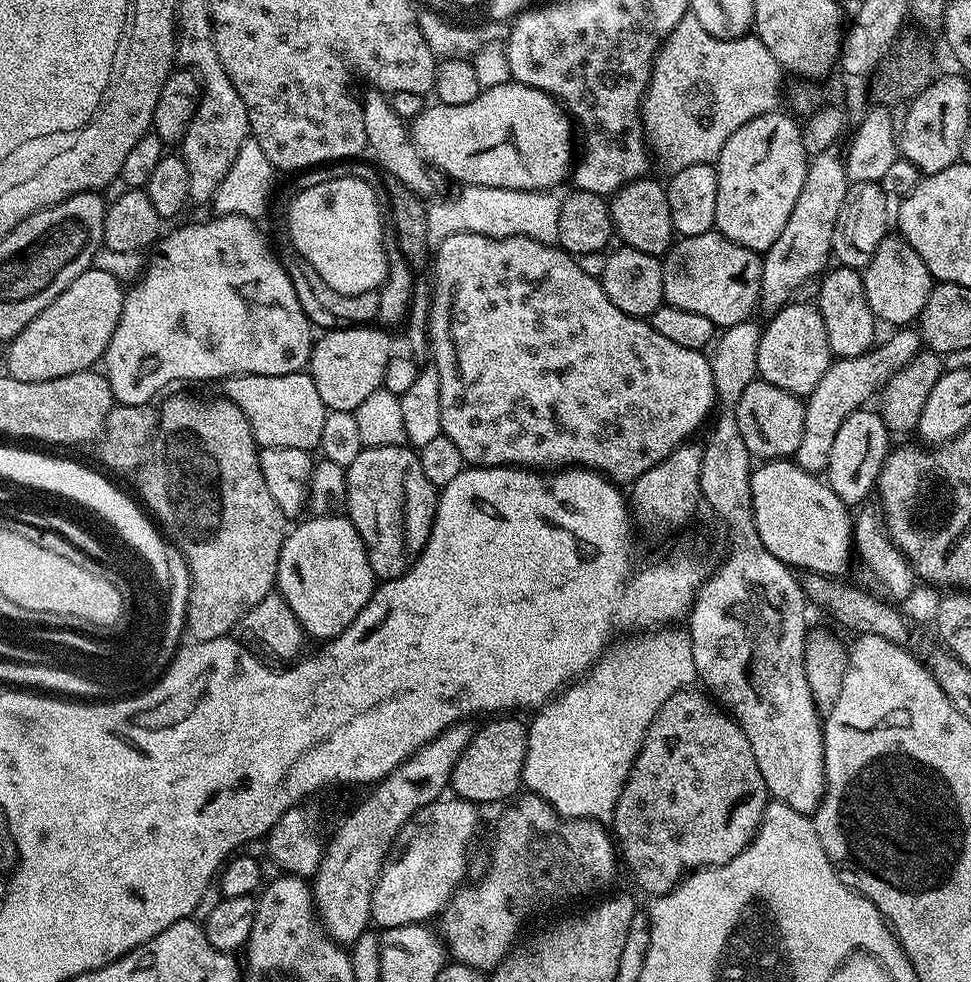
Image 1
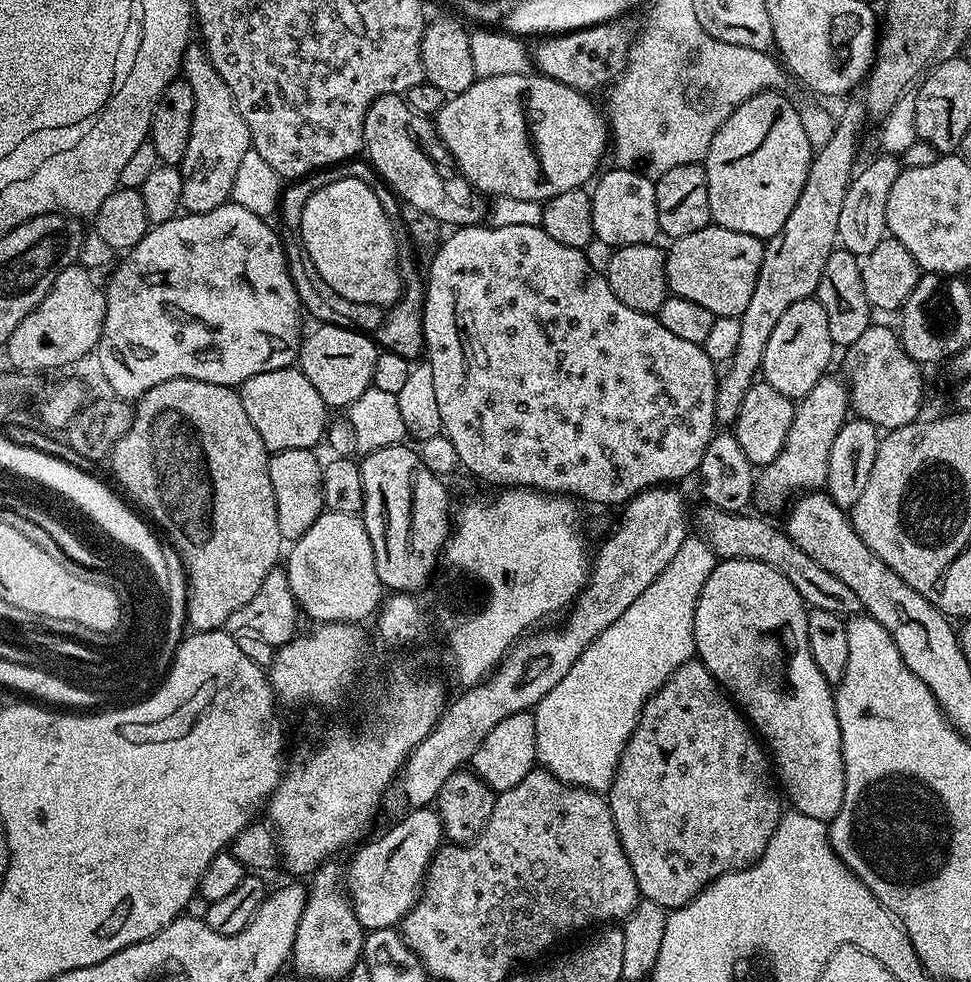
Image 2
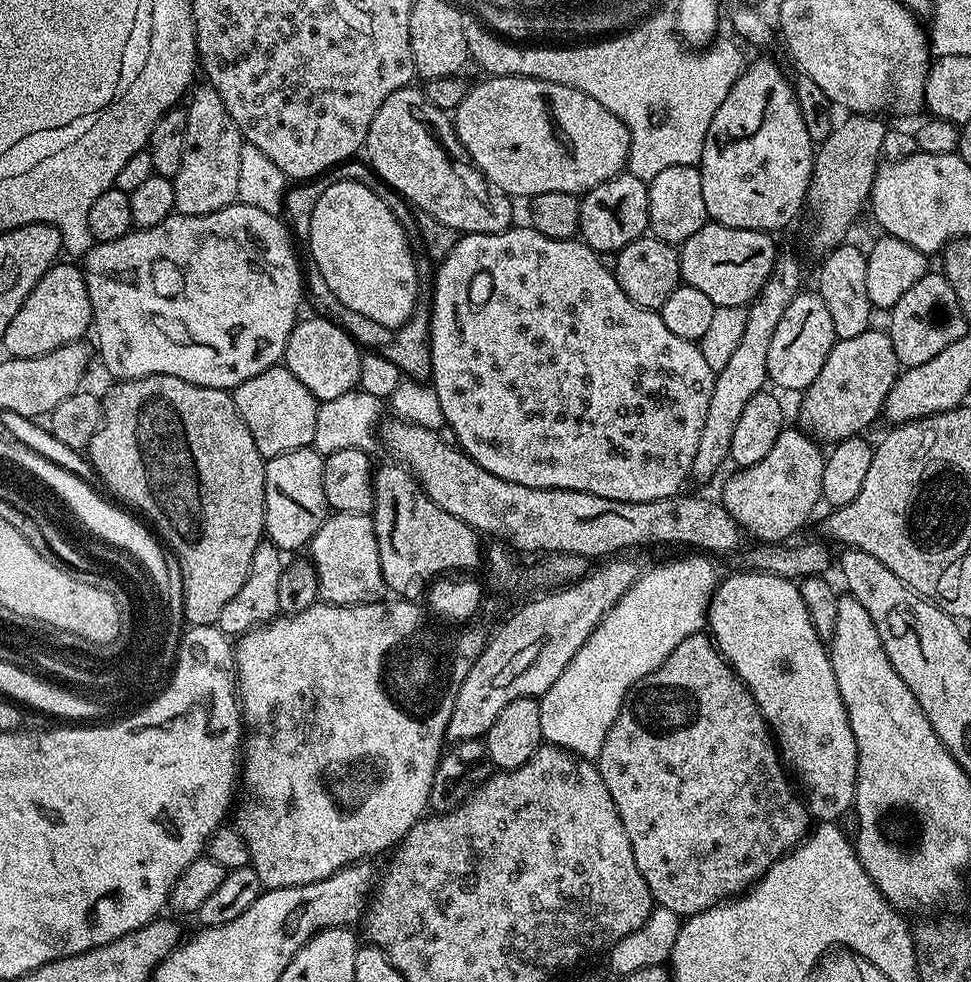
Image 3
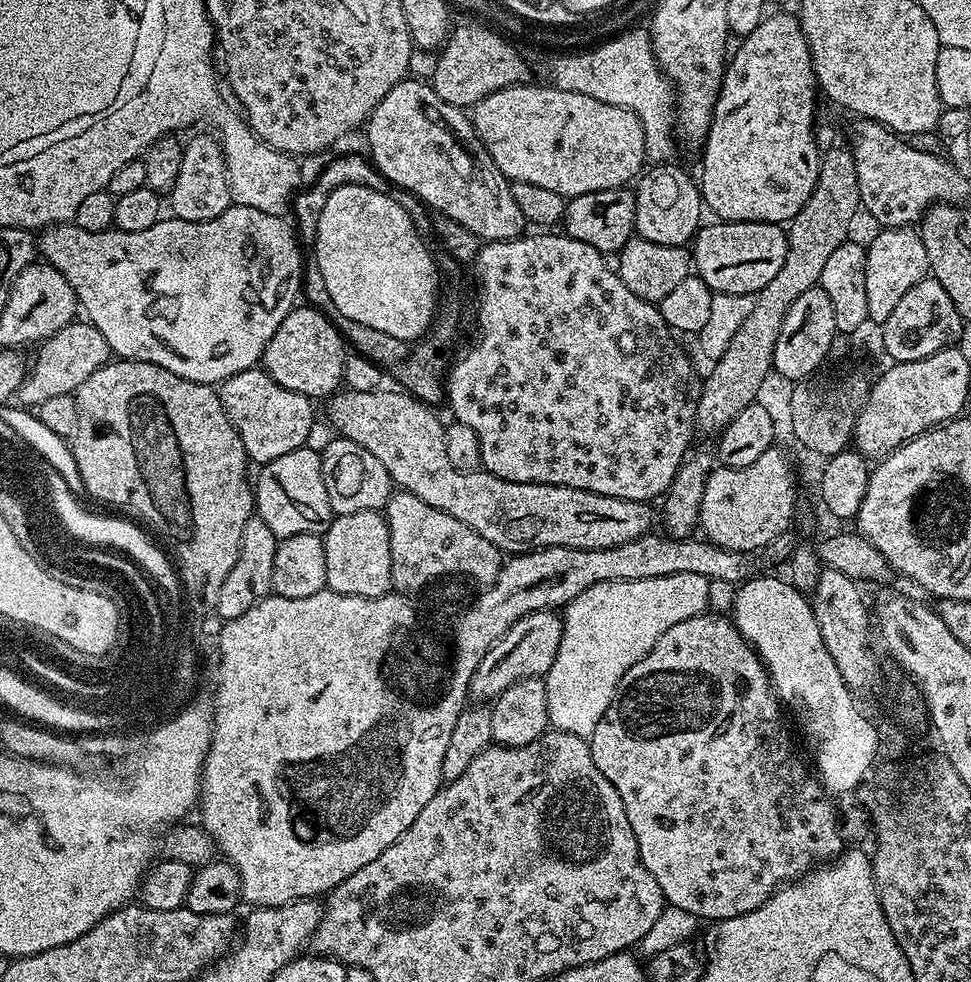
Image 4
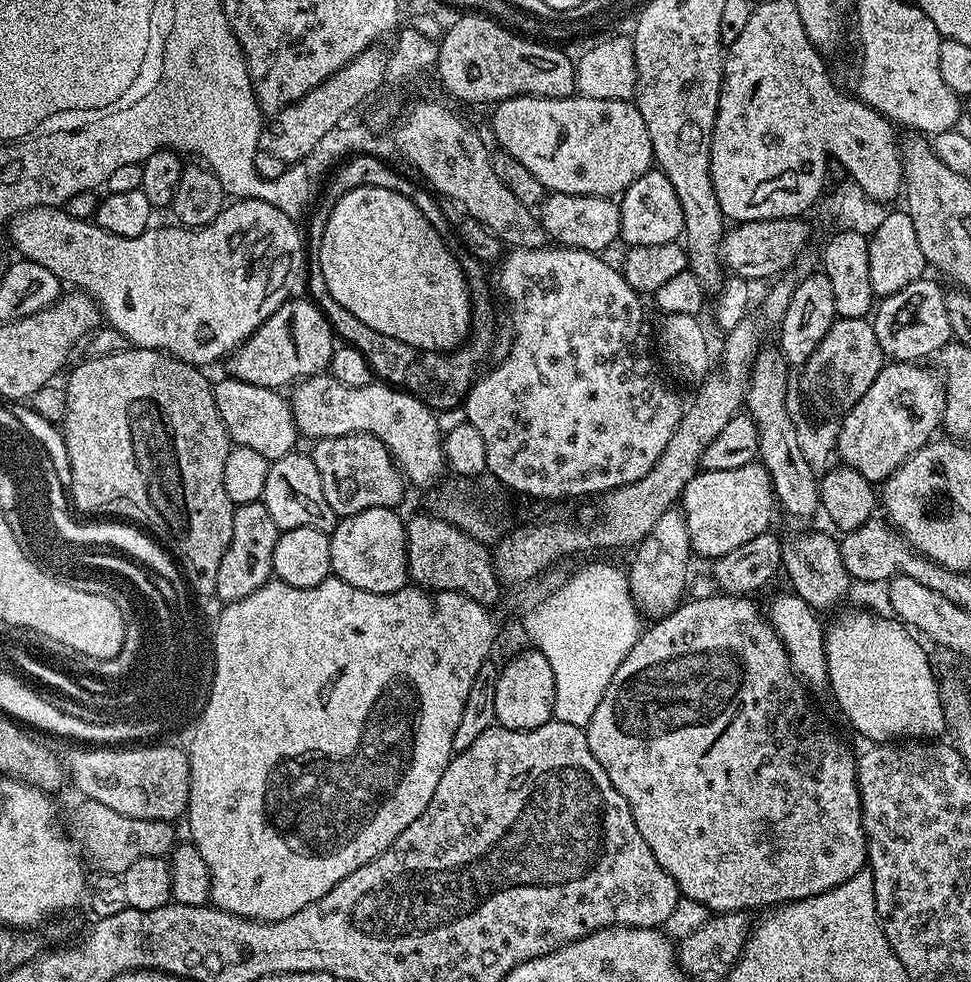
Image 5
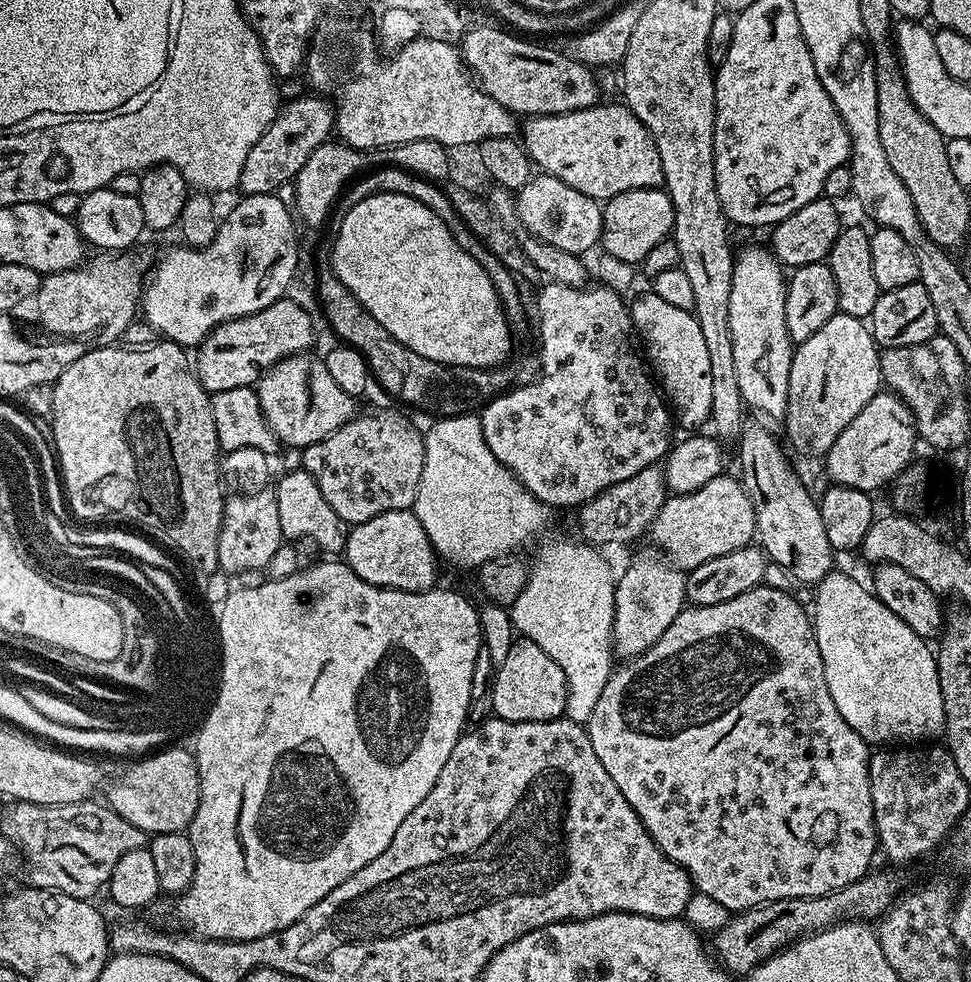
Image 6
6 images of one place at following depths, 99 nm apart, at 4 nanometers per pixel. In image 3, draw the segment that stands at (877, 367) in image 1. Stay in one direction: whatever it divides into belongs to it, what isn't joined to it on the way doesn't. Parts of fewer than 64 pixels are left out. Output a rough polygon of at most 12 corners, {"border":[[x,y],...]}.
{"border":[[786,426],[719,499],[753,541],[779,544],[822,500],[825,453]]}

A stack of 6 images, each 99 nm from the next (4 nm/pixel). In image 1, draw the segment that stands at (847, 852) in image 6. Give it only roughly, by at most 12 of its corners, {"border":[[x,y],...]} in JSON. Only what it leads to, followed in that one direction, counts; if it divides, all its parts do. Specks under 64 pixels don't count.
{"border":[[703,691],[658,710],[610,828],[651,894],[730,862],[770,803]]}

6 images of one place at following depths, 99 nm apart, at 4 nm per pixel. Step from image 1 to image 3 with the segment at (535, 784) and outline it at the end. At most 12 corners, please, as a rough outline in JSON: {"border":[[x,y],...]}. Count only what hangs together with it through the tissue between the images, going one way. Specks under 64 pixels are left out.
{"border":[[707,555],[641,571],[539,697],[595,761],[633,684],[705,627]]}

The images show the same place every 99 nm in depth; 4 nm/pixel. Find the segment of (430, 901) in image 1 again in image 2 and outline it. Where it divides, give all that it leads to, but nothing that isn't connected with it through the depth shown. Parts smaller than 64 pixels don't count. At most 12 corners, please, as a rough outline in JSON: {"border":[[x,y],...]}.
{"border":[[435,807],[414,808],[346,864],[368,932],[416,905],[445,839]]}

